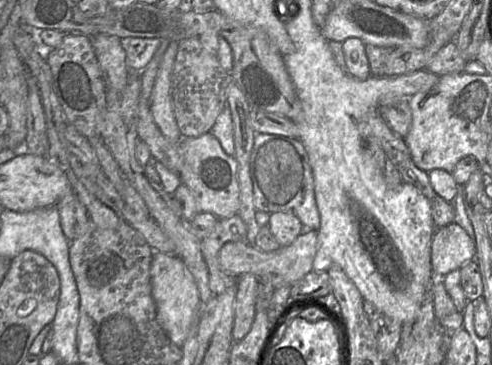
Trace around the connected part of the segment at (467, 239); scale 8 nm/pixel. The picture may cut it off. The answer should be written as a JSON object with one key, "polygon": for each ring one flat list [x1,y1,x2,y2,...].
{"polygon":[[453,222,436,229,431,249,431,264,436,277,444,277,474,260,475,240,459,224]]}

